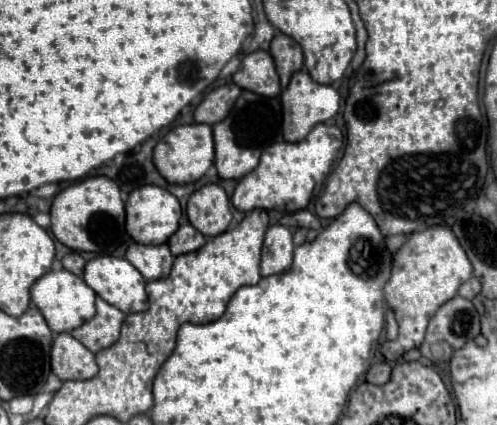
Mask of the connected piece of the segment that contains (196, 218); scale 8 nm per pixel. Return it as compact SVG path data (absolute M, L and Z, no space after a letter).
M207 184L193 192L187 202L189 222L203 232L203 236L217 236L231 224L231 208L227 208L227 194L217 184Z

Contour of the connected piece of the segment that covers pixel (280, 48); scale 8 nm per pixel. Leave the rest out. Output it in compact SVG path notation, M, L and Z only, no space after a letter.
M277 34L271 40L269 52L275 60L275 66L277 66L277 72L279 72L279 78L281 78L281 88L285 88L289 84L291 74L295 70L303 68L303 52L301 52L299 44L285 34Z

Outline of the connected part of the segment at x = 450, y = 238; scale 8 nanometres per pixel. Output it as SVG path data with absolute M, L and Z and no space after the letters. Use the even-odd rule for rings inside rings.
M433 226L409 236L409 240L393 254L391 278L385 284L387 306L395 312L399 322L397 340L385 340L381 346L381 354L387 362L397 362L407 350L421 346L431 316L439 310L441 304L457 294L459 286L467 282L471 274L471 262L449 228Z

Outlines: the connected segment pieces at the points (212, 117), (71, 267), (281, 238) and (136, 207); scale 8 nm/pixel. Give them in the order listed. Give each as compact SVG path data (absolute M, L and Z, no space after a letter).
M233 82L211 90L205 96L205 100L195 108L195 122L203 122L209 126L217 124L219 120L223 120L229 114L231 106L235 104L239 94L241 94L241 88Z
M71 252L71 254L67 254L67 256L63 256L63 268L65 270L69 270L69 272L73 272L75 276L83 276L83 268L85 268L85 260L77 254L77 252Z
M281 224L269 226L261 254L261 276L285 272L291 266L291 262L293 262L293 238L289 228Z
M159 186L135 188L125 202L125 212L127 212L125 230L139 244L163 244L163 242L167 242L169 236L177 230L179 218L181 218L179 200L173 194L169 194L165 188L159 188Z

